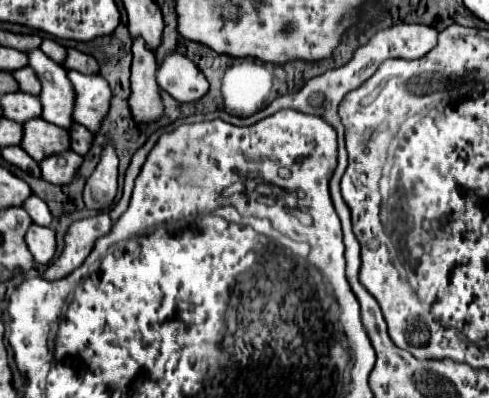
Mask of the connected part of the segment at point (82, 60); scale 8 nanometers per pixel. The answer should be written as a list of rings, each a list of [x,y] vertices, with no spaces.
[[[69,50],[67,60],[65,60],[67,70],[77,70],[81,74],[99,74],[99,64],[93,56],[83,54],[79,50]]]

